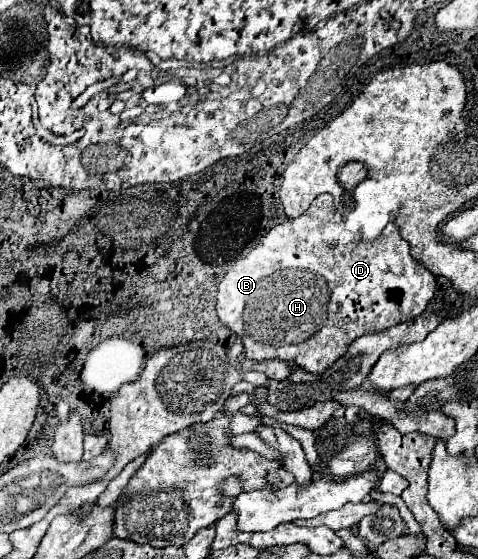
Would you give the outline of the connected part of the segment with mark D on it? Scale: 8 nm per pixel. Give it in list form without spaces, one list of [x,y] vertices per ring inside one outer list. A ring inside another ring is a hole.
[[[329,194],[317,196],[309,210],[299,218],[273,226],[249,252],[249,256],[269,260],[269,264],[261,264],[265,272],[273,272],[273,268],[305,268],[317,272],[317,276],[325,276],[325,284],[329,284],[325,328],[321,328],[321,332],[313,332],[313,336],[309,336],[309,340],[301,340],[301,344],[281,344],[281,348],[273,348],[273,344],[257,344],[253,336],[245,336],[245,332],[241,332],[241,316],[237,316],[237,312],[217,312],[219,320],[243,340],[245,356],[249,360],[293,360],[307,372],[323,372],[323,368],[331,366],[341,354],[345,354],[347,346],[363,334],[383,332],[395,324],[417,318],[435,292],[435,276],[411,258],[409,244],[401,238],[393,220],[385,226],[377,240],[355,242],[353,236],[345,232],[341,216]],[[389,290],[401,292],[397,296],[399,300],[391,300]]]

